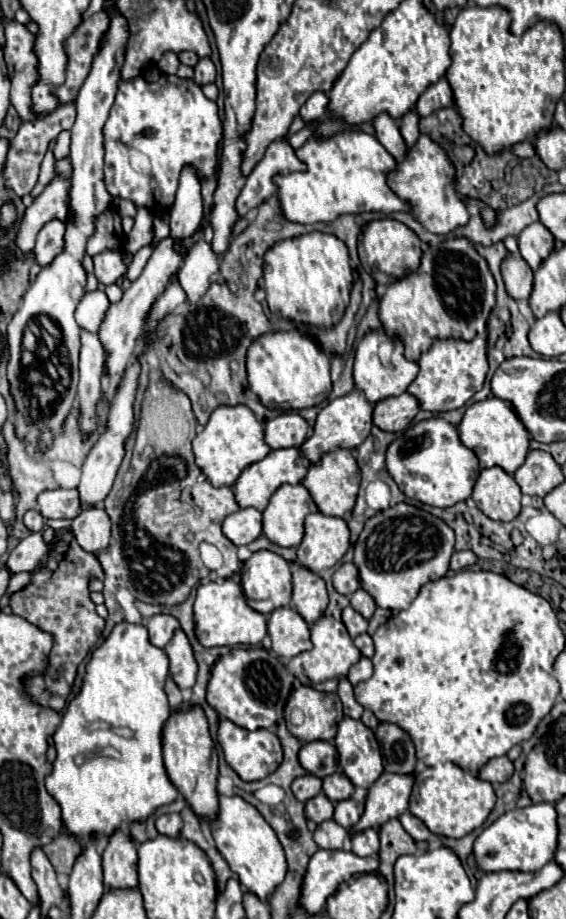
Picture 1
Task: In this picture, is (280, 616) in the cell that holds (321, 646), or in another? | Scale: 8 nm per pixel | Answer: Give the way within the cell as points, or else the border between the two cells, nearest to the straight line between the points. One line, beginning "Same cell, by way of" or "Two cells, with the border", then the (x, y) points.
Two cells, with the border (286, 661), (292, 659), (294, 656), (297, 656), (298, 654), (300, 654), (300, 652), (311, 650), (312, 641), (311, 634), (309, 631), (310, 626)

